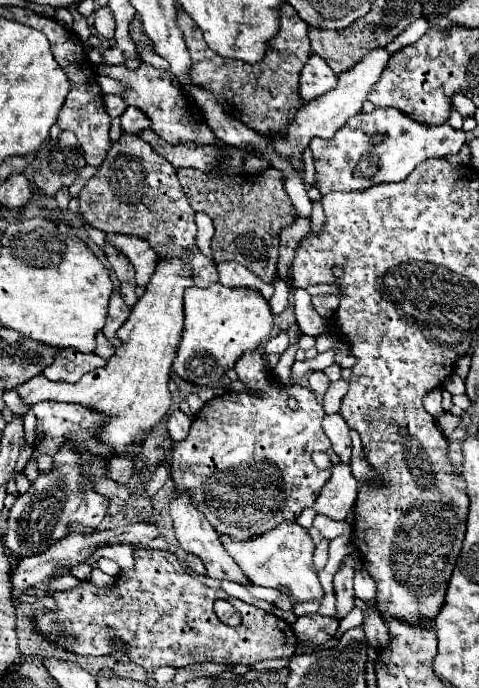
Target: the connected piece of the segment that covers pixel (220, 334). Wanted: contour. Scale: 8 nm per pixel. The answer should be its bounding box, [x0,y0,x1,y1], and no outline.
[172,282,274,386]

